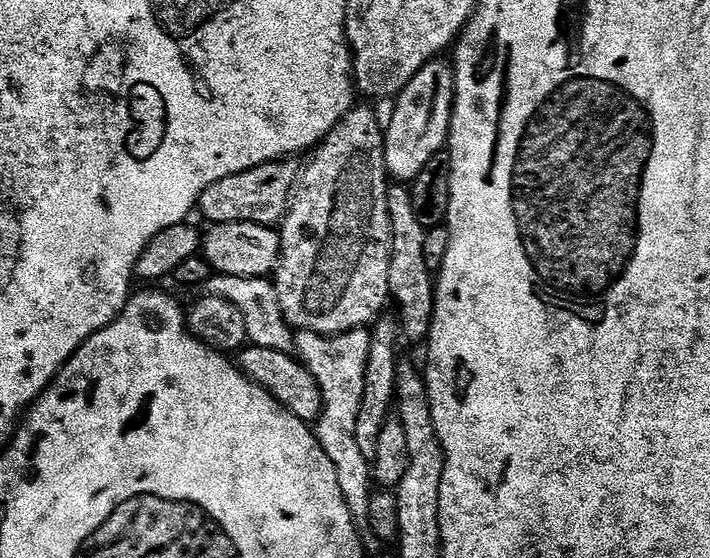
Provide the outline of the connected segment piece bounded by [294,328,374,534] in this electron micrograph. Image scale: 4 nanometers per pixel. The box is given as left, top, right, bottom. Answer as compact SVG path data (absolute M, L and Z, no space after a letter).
M355 328L353 332L341 332L338 336L323 336L317 332L297 331L294 336L294 352L318 382L324 399L324 409L315 421L314 431L326 458L334 464L338 474L338 486L342 486L342 498L350 506L361 533L370 533L370 502L374 495L372 466L362 458L358 446L358 410L362 410L362 390L366 386L366 362L370 358L372 334L368 328Z

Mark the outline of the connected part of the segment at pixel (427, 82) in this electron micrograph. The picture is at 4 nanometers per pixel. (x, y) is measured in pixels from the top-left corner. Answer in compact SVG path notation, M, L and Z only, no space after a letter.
M433 62L422 66L414 78L395 97L396 104L390 122L384 130L384 153L389 177L397 183L408 184L439 155L447 145L449 123L456 97L456 73L453 65Z

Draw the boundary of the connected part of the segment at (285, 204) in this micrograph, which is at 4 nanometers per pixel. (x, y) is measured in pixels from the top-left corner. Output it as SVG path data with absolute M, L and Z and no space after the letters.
M291 159L271 160L257 168L246 170L242 174L230 174L222 182L214 182L200 195L198 212L208 219L209 225L250 222L276 226L288 215L290 201L298 184L298 168Z

